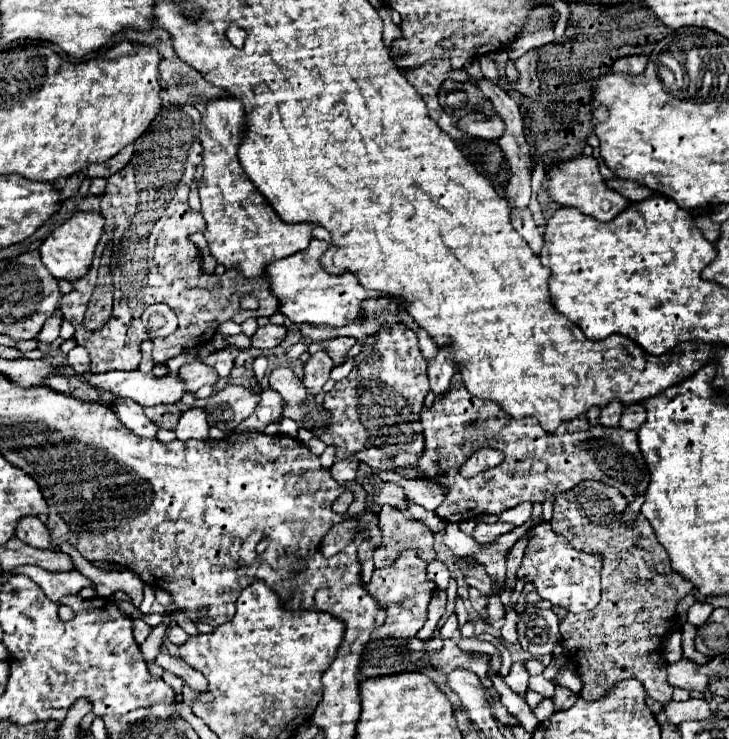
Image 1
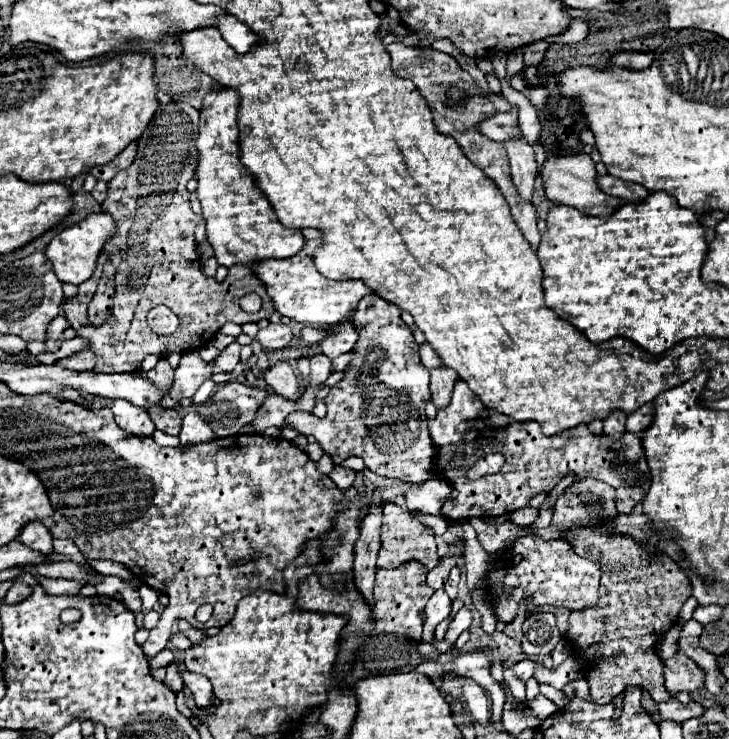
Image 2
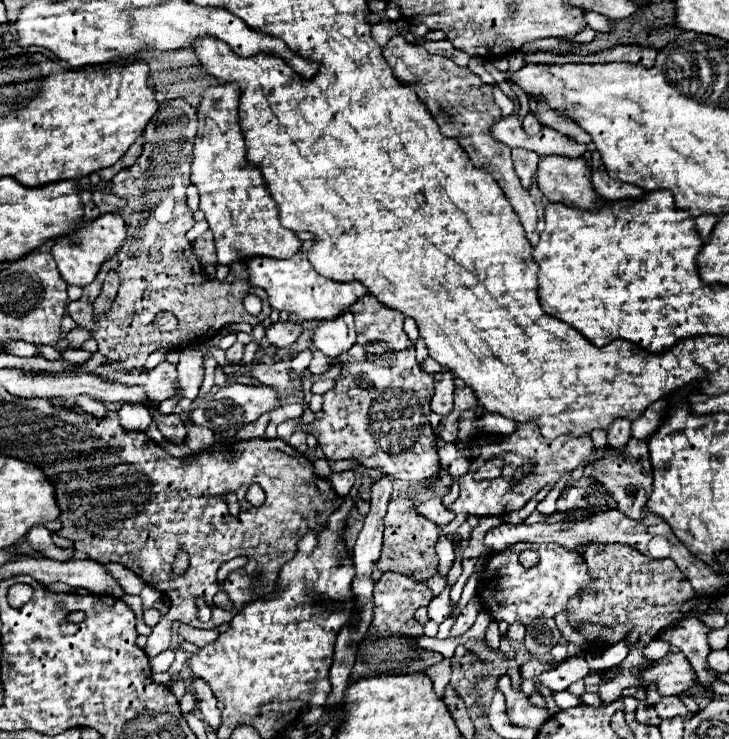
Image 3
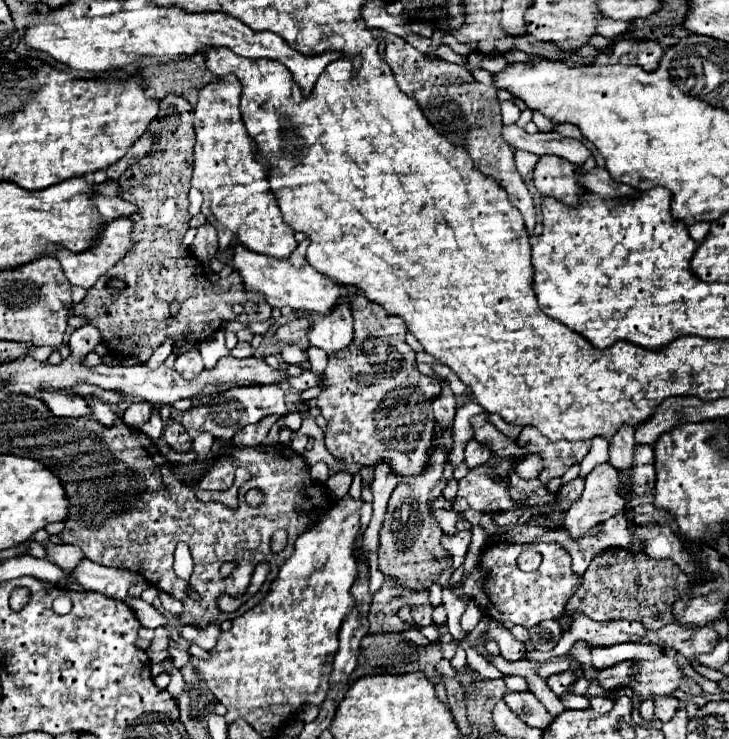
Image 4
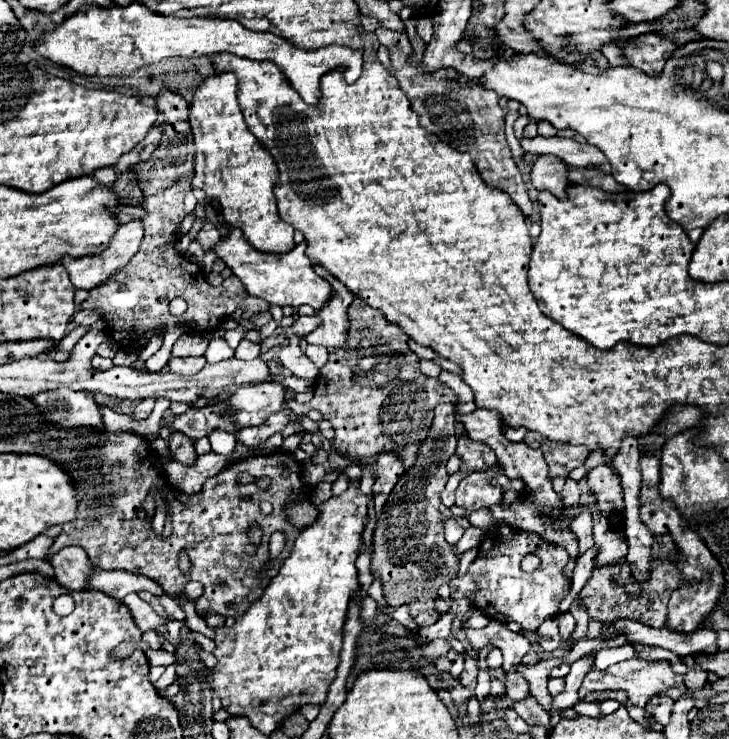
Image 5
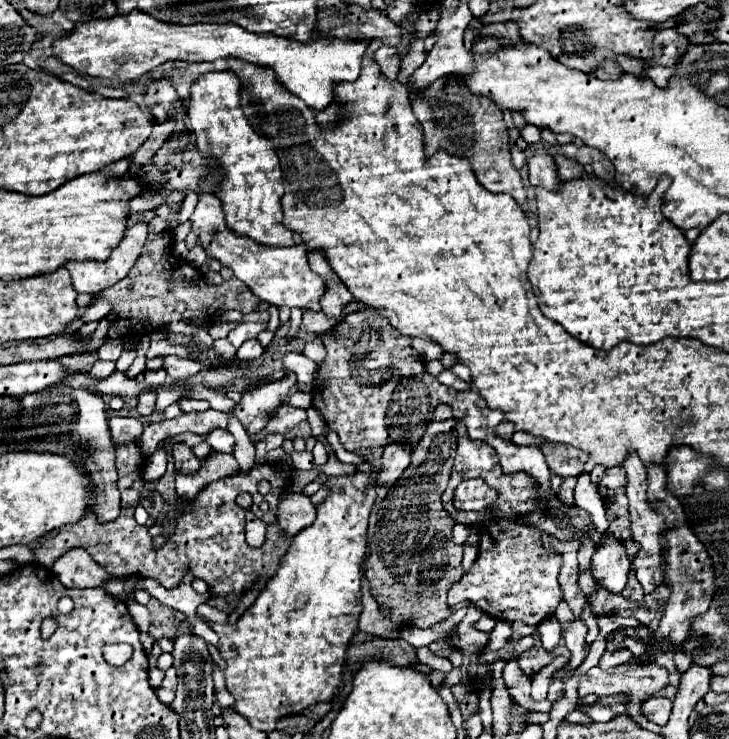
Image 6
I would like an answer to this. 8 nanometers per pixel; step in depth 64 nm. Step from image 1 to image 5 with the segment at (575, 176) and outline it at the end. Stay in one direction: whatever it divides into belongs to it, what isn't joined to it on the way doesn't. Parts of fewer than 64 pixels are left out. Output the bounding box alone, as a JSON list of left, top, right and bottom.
[530,156,568,198]

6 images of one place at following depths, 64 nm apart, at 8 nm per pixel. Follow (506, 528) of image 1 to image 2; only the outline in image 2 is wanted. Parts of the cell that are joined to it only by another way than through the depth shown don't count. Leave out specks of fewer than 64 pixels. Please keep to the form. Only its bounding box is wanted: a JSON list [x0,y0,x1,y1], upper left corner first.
[468,518,526,554]

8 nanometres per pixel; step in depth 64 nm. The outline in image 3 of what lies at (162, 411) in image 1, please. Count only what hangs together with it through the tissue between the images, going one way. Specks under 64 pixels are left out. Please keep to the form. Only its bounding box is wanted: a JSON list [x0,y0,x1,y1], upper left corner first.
[152,408,186,444]

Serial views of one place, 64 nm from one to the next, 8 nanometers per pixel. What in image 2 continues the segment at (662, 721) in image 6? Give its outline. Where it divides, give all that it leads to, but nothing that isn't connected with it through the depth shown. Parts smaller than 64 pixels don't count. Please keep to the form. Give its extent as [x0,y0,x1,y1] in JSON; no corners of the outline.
[658,696,704,722]

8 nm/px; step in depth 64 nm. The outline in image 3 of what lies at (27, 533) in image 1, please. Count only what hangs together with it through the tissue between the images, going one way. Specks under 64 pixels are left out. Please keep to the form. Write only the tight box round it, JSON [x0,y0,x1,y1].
[26,526,74,562]

